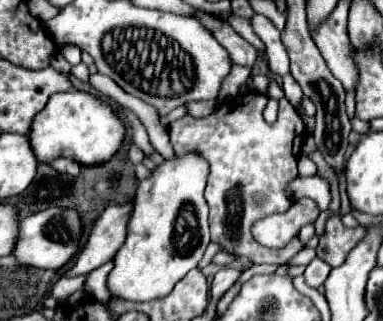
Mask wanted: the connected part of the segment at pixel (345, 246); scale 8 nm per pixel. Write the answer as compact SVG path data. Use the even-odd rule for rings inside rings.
M316 151L314 155L310 155L314 159L314 163L322 169L322 175L330 177L332 183L332 203L330 203L330 211L334 213L328 223L326 223L326 233L320 237L320 245L318 245L318 257L322 261L326 261L330 267L338 267L344 263L346 255L366 237L366 229L362 225L348 229L340 223L338 217L338 209L340 209L340 195L338 195L338 181L332 173L332 169L328 169L328 165L324 163L322 155Z

